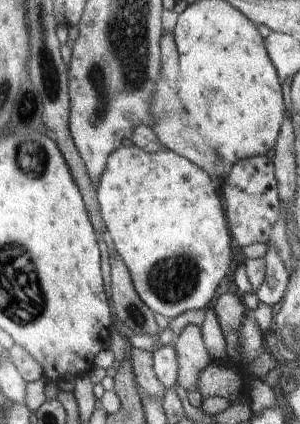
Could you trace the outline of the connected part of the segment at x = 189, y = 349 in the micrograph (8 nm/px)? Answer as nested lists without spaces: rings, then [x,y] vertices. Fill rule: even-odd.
[[[186,326],[172,345],[177,354],[177,384],[186,390],[196,389],[198,375],[212,362],[200,327]]]

